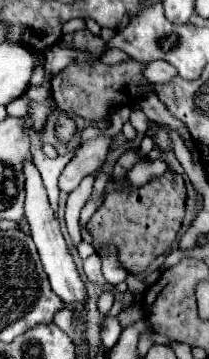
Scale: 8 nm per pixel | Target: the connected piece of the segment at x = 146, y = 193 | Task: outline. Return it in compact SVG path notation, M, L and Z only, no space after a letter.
M175 171L135 187L125 185L107 195L101 209L89 219L87 227L97 243L113 243L119 249L121 265L133 275L143 273L155 257L163 255L175 241L185 213L185 181Z

